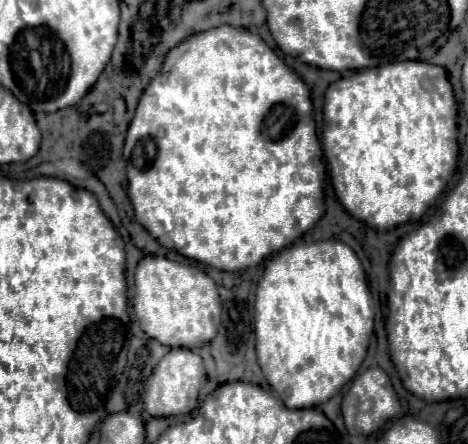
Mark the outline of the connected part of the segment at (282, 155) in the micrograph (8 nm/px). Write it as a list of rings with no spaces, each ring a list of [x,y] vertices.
[[[218,26],[218,28],[212,28],[212,30],[206,30],[206,32],[200,32],[200,34],[194,34],[190,38],[186,38],[184,42],[180,42],[176,48],[172,48],[168,54],[166,54],[166,60],[164,60],[164,66],[162,70],[158,72],[158,76],[148,84],[148,88],[144,90],[140,102],[138,102],[138,108],[136,108],[136,116],[134,120],[130,122],[130,128],[128,128],[128,134],[126,134],[126,144],[124,144],[124,158],[128,160],[127,166],[127,193],[132,206],[134,206],[134,214],[136,214],[136,220],[166,248],[170,250],[176,250],[180,254],[184,254],[186,258],[192,258],[192,260],[198,260],[202,264],[208,264],[212,268],[218,268],[218,270],[226,270],[226,272],[236,272],[236,270],[244,270],[244,268],[250,268],[250,266],[256,266],[256,264],[262,263],[266,258],[273,255],[274,252],[280,252],[282,248],[286,248],[288,244],[292,244],[298,236],[302,236],[306,230],[310,230],[325,213],[323,182],[326,174],[326,164],[323,156],[322,146],[319,136],[316,132],[316,124],[312,120],[312,102],[310,102],[310,92],[308,88],[304,86],[302,78],[286,66],[286,62],[256,34],[248,32],[246,28],[234,28],[234,26]]]

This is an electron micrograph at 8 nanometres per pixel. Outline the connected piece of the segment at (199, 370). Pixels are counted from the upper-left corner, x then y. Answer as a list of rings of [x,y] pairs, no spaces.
[[[172,348],[154,368],[148,378],[148,388],[144,394],[144,406],[150,416],[180,416],[190,414],[198,404],[198,386],[204,378],[204,364],[198,354],[188,348]]]

